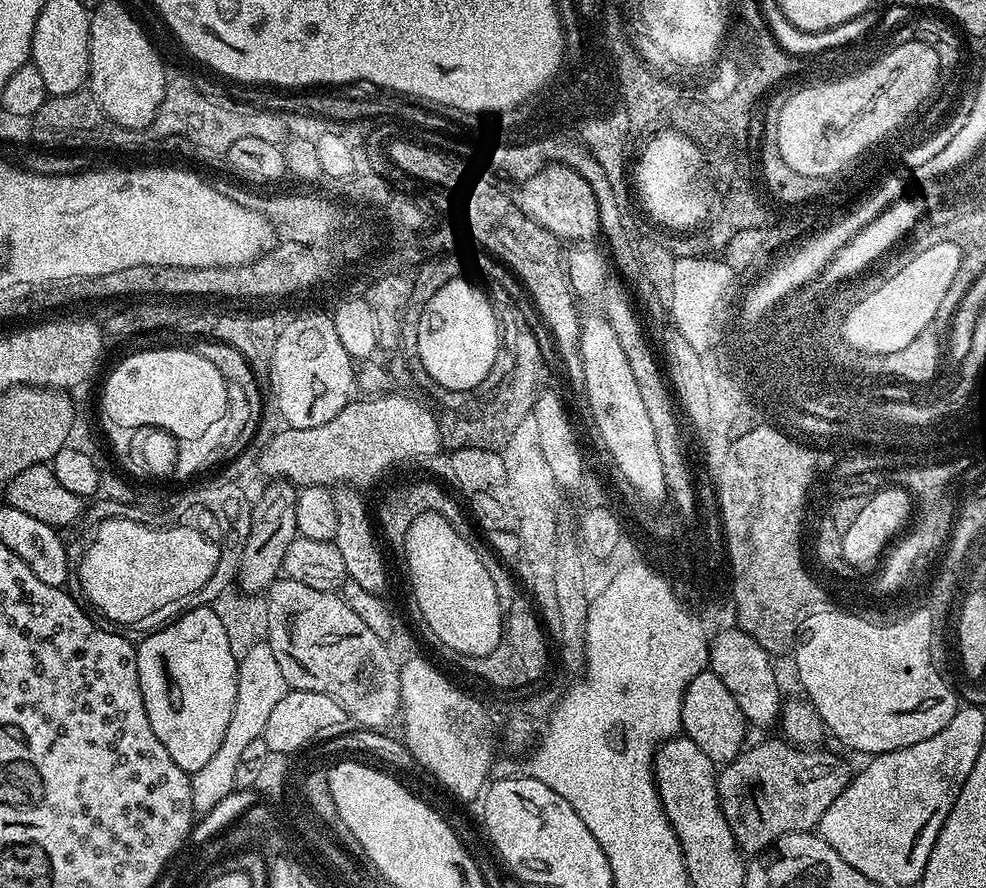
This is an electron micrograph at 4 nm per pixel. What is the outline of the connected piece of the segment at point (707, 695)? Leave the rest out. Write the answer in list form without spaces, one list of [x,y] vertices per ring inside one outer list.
[[[711,670],[699,672],[684,691],[680,722],[683,735],[689,736],[698,750],[702,750],[702,754],[706,754],[706,758],[710,758],[717,766],[729,764],[746,747],[746,721],[742,710],[738,710],[738,702],[734,702],[734,694],[726,690],[722,678],[715,676]]]

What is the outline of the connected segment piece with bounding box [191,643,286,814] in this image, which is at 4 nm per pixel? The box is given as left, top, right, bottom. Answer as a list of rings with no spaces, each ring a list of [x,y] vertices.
[[[260,643],[249,652],[247,659],[244,660],[243,671],[238,672],[238,694],[236,695],[236,705],[230,718],[230,726],[224,735],[222,746],[202,766],[202,770],[191,773],[192,778],[192,811],[196,814],[203,814],[214,810],[222,798],[226,798],[234,790],[237,783],[236,767],[238,758],[247,744],[254,743],[261,739],[266,726],[266,718],[270,710],[280,700],[285,691],[286,683],[282,676],[281,667],[270,652],[270,646]]]

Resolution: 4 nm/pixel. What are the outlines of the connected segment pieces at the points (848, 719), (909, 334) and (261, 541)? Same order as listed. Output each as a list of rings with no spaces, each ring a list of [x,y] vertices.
[[[926,608],[920,616],[912,616],[911,622],[895,624],[889,621],[890,626],[882,630],[872,624],[860,624],[849,616],[831,616],[814,610],[801,622],[796,634],[794,659],[803,695],[818,710],[825,729],[831,735],[833,732],[846,747],[867,754],[902,750],[938,734],[938,730],[954,718],[958,707],[957,693],[943,675],[928,665],[930,618]]]
[[[940,241],[922,253],[913,254],[908,268],[895,278],[884,278],[873,292],[866,293],[856,305],[853,303],[846,314],[847,338],[857,344],[857,353],[870,351],[878,358],[892,357],[910,346],[937,313],[946,290],[959,272],[961,255],[960,244]]]
[[[273,479],[264,488],[260,501],[252,509],[250,534],[246,534],[246,546],[242,546],[241,562],[238,569],[239,583],[244,588],[258,588],[269,577],[278,575],[284,566],[286,546],[296,538],[296,494],[297,485],[284,479]]]

